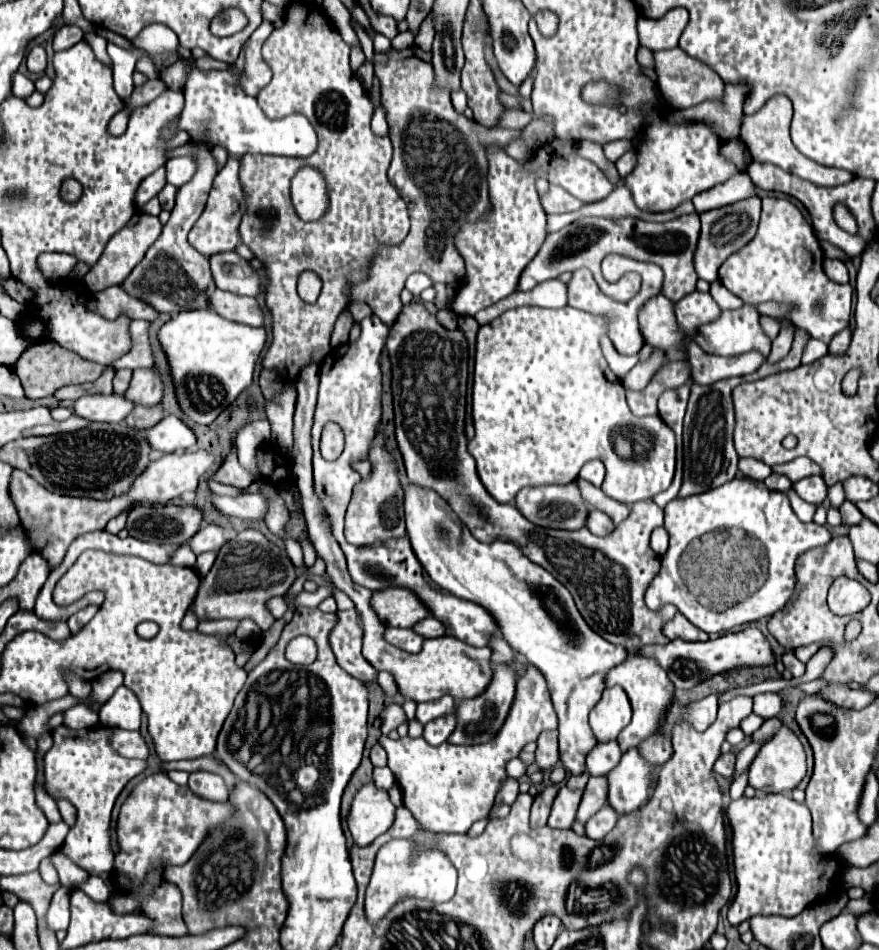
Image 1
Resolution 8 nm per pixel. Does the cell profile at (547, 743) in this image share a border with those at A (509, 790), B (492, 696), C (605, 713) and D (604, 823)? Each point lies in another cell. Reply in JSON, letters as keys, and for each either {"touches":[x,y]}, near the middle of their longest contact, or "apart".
{"A":"apart","B":"apart","C":"apart","D":"apart"}

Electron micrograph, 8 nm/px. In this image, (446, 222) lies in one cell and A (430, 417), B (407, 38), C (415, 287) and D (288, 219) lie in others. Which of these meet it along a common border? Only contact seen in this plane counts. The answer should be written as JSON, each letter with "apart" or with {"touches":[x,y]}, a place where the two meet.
{"A":{"touches":[397,315]},"B":{"touches":[403,49]},"C":{"touches":[419,272]},"D":{"touches":[407,213]}}

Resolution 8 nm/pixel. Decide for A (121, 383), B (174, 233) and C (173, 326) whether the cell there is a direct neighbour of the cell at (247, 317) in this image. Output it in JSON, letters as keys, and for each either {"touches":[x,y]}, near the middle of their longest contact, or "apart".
{"A":"apart","B":{"touches":[206,296]},"C":{"touches":[234,321]}}

